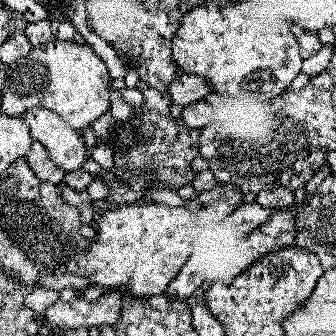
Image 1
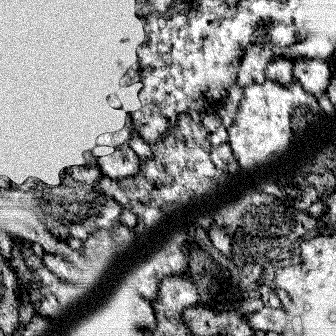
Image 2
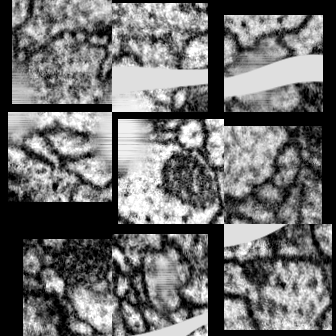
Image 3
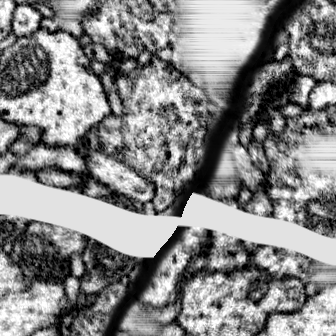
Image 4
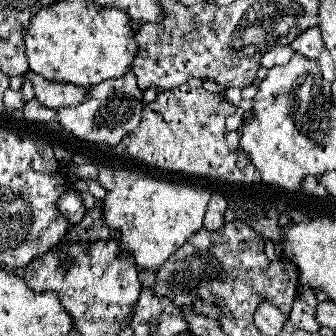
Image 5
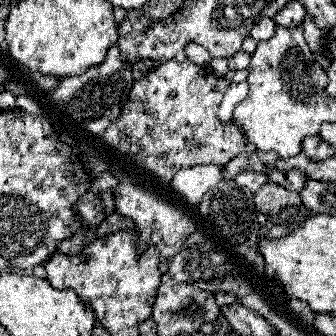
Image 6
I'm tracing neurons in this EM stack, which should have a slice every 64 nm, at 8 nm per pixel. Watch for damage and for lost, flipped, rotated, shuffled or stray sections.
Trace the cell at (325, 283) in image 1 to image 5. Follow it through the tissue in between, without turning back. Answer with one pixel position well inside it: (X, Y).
(35, 324)

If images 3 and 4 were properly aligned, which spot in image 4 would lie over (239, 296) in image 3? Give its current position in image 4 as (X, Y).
(275, 313)

